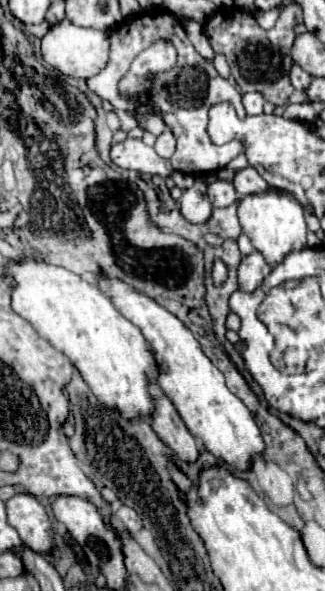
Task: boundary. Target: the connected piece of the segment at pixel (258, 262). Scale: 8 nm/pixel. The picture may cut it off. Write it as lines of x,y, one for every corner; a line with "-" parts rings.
252,251
250,255
242,257
242,263
238,267
240,289
242,291
256,291
270,271
272,271
272,267
264,261
264,257
258,251

